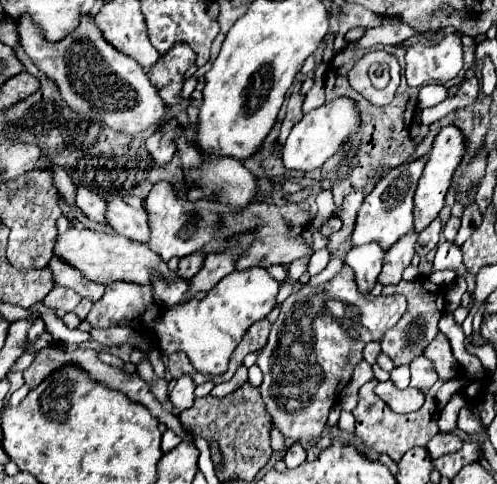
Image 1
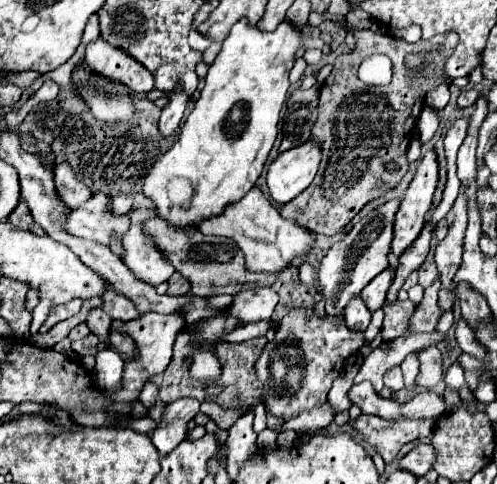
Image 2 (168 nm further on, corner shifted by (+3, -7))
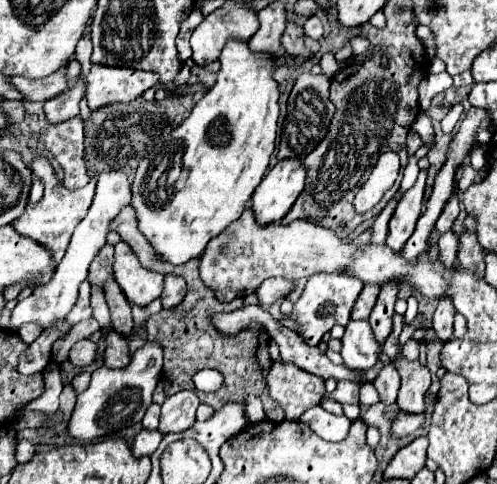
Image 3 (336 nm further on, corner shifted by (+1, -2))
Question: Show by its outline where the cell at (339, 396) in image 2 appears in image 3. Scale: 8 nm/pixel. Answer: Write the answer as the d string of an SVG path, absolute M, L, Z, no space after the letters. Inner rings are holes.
M350 320L342 338L342 358L352 370L370 370L380 356L380 342L376 342L366 320Z

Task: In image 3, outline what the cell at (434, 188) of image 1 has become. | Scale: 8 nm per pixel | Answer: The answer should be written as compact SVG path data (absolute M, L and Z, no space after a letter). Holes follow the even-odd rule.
M422 170L418 174L416 184L398 202L398 214L394 210L394 214L392 214L390 222L388 222L386 244L396 252L400 252L404 248L404 242L412 236L412 230L414 230L418 218L420 218L424 186L426 186L426 170Z

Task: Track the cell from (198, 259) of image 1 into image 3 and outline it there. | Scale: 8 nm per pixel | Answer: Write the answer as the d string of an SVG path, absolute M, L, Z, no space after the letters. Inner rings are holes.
M166 276L164 278L164 292L162 292L162 308L178 306L186 296L186 282L180 276Z

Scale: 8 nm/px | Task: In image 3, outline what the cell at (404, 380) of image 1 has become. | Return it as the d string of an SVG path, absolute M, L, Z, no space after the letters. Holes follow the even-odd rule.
M362 384L360 386L360 404L362 406L372 406L372 404L376 404L380 398L378 398L378 394L376 394L376 390L374 390L374 386L372 384Z

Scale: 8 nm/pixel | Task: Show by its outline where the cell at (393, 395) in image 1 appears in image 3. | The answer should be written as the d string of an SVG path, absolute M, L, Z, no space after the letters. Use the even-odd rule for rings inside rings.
M340 380L336 390L328 394L328 398L340 402L340 404L358 404L358 390L360 386L352 380Z

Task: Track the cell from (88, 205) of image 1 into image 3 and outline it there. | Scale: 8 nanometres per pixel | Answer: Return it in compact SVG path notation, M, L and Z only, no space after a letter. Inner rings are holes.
M70 118L62 124L51 125L37 135L44 150L48 150L64 170L64 186L78 190L90 182L84 168L84 126L80 118Z

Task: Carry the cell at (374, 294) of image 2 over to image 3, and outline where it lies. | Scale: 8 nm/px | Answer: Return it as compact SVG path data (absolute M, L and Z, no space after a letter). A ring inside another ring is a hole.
M364 286L358 300L356 300L356 306L352 308L352 314L350 318L352 320L368 320L374 304L376 304L376 298L378 298L378 292L380 288L378 286Z

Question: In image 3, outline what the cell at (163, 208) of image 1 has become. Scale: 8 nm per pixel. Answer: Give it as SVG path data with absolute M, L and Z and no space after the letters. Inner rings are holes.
M116 244L114 278L132 306L148 306L162 294L164 276L140 266L128 244Z

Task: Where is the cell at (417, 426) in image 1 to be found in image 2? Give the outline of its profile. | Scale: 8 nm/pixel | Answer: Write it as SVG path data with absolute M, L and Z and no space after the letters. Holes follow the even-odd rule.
M362 413L358 419L352 421L354 431L358 431L362 439L382 455L384 463L392 463L406 443L428 437L434 431L434 425L436 419L388 421L366 413Z

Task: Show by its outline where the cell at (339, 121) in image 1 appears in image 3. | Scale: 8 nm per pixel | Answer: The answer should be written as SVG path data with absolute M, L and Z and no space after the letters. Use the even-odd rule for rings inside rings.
M228 42L228 46L222 50L220 64L222 68L218 72L216 86L208 90L206 96L194 106L190 116L172 130L170 142L162 144L144 160L140 160L134 174L130 206L136 212L140 232L146 236L154 252L170 264L184 264L192 258L200 258L206 250L206 244L228 224L240 218L248 200L256 222L260 226L268 226L282 220L296 202L298 194L304 190L306 170L302 168L302 162L280 160L264 176L270 154L274 152L278 120L278 84L272 80L272 72L276 68L272 58L264 54L252 54L246 42Z

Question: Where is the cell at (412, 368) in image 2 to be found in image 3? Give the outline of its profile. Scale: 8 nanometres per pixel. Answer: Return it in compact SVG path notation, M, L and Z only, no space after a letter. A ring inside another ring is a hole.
M410 338L410 340L402 346L402 356L408 358L408 360L418 360L418 354L420 354L418 346L420 346L420 342L418 342L416 338Z

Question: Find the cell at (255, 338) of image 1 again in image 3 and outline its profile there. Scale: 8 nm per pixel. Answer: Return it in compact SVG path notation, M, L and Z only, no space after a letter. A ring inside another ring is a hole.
M124 206L120 210L120 214L110 222L110 230L120 234L122 242L132 246L134 254L138 256L138 260L144 268L160 272L160 274L182 276L188 284L188 294L186 294L184 302L180 306L176 306L174 310L162 310L162 312L154 314L146 326L148 340L158 342L164 348L164 370L162 370L164 392L168 396L172 396L178 390L190 390L194 386L192 376L204 368L212 368L212 370L222 372L224 382L222 382L220 390L216 390L216 392L210 392L210 394L198 392L198 398L202 404L208 404L214 410L218 410L220 406L224 406L224 402L244 404L246 394L260 396L262 390L266 388L266 374L270 370L270 366L258 366L258 352L256 350L262 344L268 344L268 338L262 332L262 328L260 328L260 334L246 334L246 332L256 332L256 330L242 330L234 336L220 334L216 330L216 326L212 324L212 316L220 312L218 308L228 310L228 304L218 302L216 296L210 294L210 290L200 282L200 276L198 276L198 262L200 260L186 262L184 266L172 266L168 262L160 262L156 258L156 254L152 254L152 246L148 246L148 240L140 234L140 230L136 226L136 214L130 206ZM242 350L244 350L244 354L240 354Z

